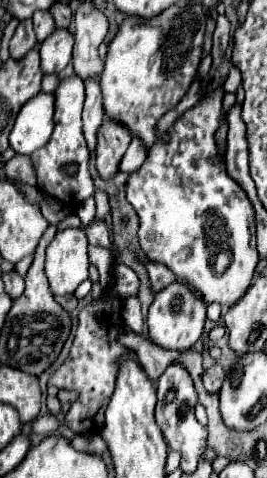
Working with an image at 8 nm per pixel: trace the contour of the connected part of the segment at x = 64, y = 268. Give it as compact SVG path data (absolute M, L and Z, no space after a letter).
M64 229L46 251L46 277L54 295L72 295L88 279L88 239L82 229Z

